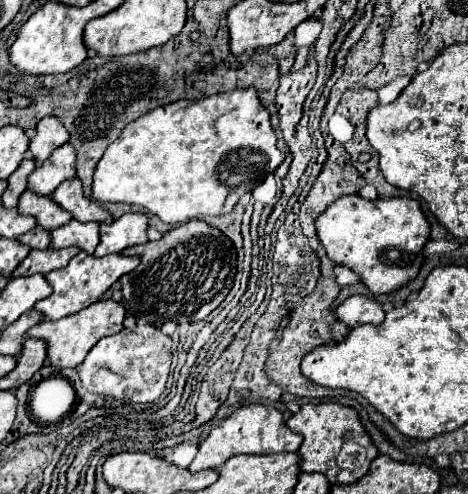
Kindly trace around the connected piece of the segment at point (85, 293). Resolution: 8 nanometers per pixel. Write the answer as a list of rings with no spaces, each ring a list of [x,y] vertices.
[[[78,252],[70,262],[68,266],[60,268],[60,270],[52,270],[46,274],[46,280],[52,284],[54,292],[36,302],[34,304],[34,310],[38,310],[44,320],[58,320],[62,316],[68,316],[68,314],[74,314],[90,304],[94,304],[96,300],[100,300],[100,296],[124,274],[132,272],[136,266],[138,266],[138,258],[136,256],[122,256],[122,254],[108,254],[104,258],[96,258],[96,256],[88,256],[84,252]]]

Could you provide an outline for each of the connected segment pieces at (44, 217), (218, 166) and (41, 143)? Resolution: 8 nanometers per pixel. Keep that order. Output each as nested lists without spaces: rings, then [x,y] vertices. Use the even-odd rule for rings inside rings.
[[[26,190],[18,200],[18,212],[24,216],[36,218],[36,224],[44,230],[56,230],[64,226],[68,220],[72,220],[70,214],[66,214],[60,206],[52,202],[50,196],[38,196],[30,190]]]
[[[254,88],[224,92],[202,100],[178,100],[140,116],[122,130],[120,138],[108,146],[104,158],[96,164],[92,196],[98,202],[138,204],[170,224],[202,216],[220,216],[230,212],[240,196],[272,174],[282,160],[284,154],[276,148],[270,114],[260,104]]]
[[[46,116],[36,126],[36,136],[30,140],[28,156],[34,162],[42,164],[58,146],[66,142],[68,142],[68,132],[60,124],[60,120],[54,116]]]

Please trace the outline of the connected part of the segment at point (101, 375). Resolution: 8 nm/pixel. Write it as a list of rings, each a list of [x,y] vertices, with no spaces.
[[[138,324],[136,328],[122,328],[118,334],[100,338],[84,362],[78,366],[78,376],[88,392],[110,396],[132,404],[156,402],[170,374],[172,340],[154,326]]]

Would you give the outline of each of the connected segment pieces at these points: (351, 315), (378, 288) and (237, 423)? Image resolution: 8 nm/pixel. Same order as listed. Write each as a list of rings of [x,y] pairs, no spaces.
[[[348,296],[338,308],[336,316],[348,328],[356,328],[360,324],[380,324],[384,320],[382,306],[368,296]]]
[[[358,194],[332,202],[314,222],[318,238],[334,264],[354,270],[374,295],[389,294],[404,287],[418,274],[422,246],[428,240],[430,226],[412,198],[364,200]]]
[[[254,404],[254,406],[242,406],[238,408],[232,416],[228,416],[218,428],[214,428],[206,440],[202,440],[196,458],[192,460],[192,464],[188,466],[188,470],[192,472],[200,472],[200,470],[216,470],[220,468],[228,458],[236,456],[236,454],[274,454],[274,452],[296,452],[298,446],[302,442],[302,436],[292,432],[282,418],[282,412],[272,408],[272,406],[262,406],[262,404]]]

